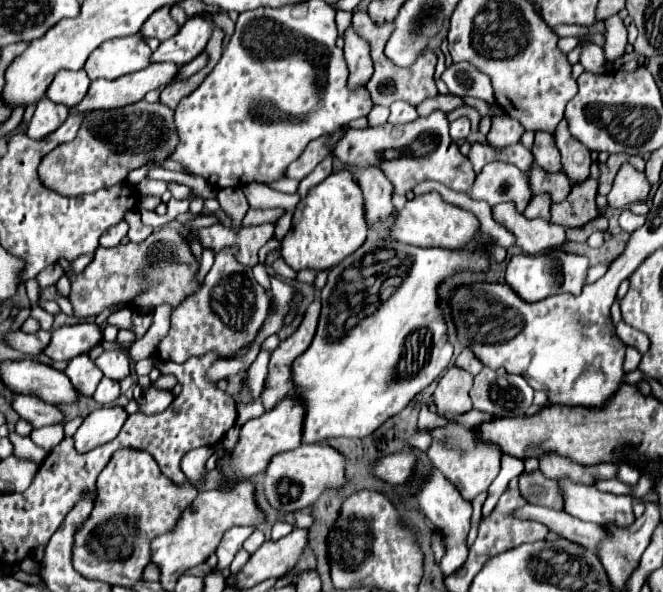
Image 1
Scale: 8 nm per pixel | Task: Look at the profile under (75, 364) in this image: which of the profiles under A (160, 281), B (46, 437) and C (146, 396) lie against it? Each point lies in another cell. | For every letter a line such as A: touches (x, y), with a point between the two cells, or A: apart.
A: apart
B: apart
C: apart

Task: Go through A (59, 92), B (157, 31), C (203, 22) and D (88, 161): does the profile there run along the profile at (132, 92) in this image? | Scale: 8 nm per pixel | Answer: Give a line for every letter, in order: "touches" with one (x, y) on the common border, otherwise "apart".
A: touches (83, 96)
B: apart
C: touches (166, 61)
D: touches (113, 108)

